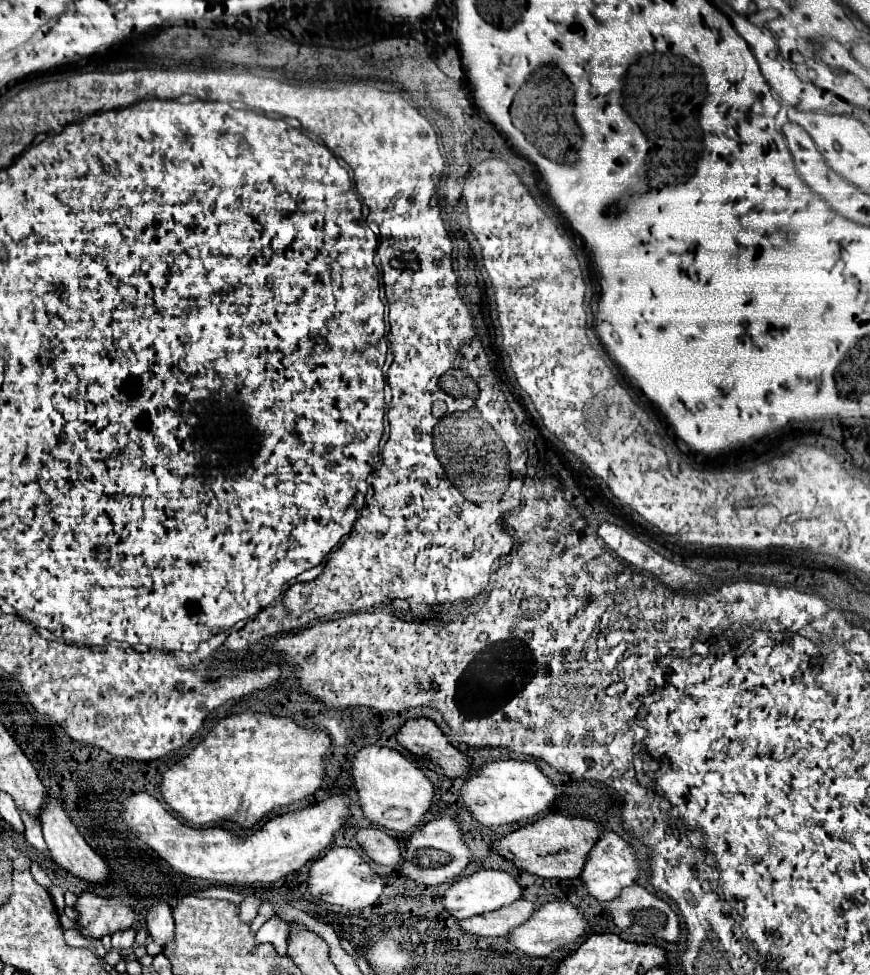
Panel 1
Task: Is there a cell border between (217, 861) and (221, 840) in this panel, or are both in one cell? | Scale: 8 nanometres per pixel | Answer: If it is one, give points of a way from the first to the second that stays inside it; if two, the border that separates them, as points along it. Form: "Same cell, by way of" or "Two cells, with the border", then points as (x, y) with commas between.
Same cell, by way of (220, 852)

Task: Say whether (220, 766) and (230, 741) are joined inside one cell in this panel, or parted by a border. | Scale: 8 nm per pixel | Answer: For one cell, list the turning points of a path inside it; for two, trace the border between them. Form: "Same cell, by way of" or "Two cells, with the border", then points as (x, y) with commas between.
Same cell, by way of (225, 754)

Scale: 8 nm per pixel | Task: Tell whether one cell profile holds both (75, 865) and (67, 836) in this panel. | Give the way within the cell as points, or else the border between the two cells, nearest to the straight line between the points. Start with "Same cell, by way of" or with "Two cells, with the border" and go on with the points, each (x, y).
Same cell, by way of (72, 851)

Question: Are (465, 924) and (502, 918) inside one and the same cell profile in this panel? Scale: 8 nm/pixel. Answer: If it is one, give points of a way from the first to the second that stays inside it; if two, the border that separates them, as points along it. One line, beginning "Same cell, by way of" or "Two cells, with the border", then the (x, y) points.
Same cell, by way of (483, 924)

